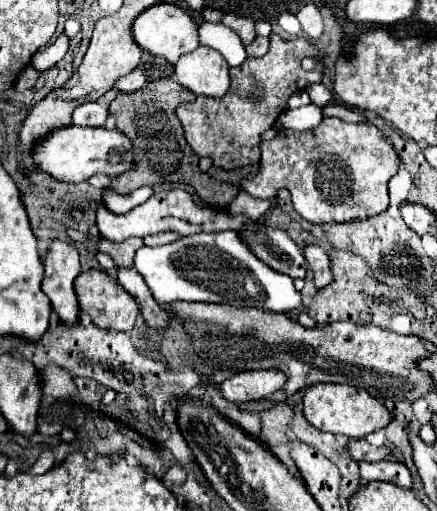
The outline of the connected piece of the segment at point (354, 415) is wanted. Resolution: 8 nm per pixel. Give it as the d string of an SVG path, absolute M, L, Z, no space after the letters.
M313 384L303 394L303 416L309 424L323 432L343 434L349 438L363 438L369 432L385 428L391 422L391 412L379 404L365 390L349 388L347 384Z

